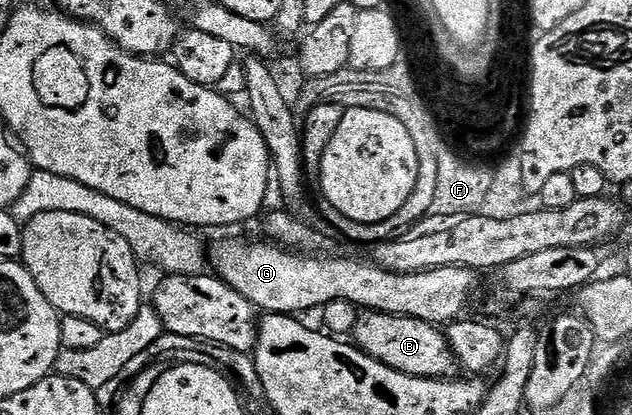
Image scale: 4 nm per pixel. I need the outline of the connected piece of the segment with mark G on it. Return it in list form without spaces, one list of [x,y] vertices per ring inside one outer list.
[[[225,240],[222,244],[212,245],[211,268],[226,284],[238,291],[243,298],[265,314],[302,314],[312,308],[324,309],[325,305],[336,300],[346,300],[358,310],[382,312],[388,316],[406,316],[422,320],[428,324],[448,326],[462,315],[465,303],[477,288],[478,273],[471,268],[436,268],[431,272],[399,274],[388,272],[378,263],[363,264],[359,260],[325,260],[310,258],[305,254],[288,251],[272,242],[248,244],[245,240]]]

